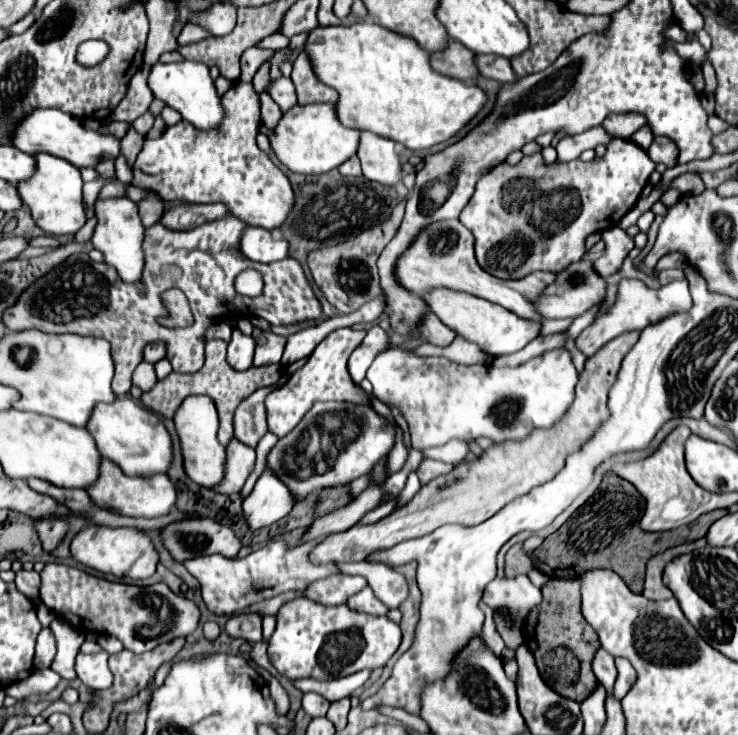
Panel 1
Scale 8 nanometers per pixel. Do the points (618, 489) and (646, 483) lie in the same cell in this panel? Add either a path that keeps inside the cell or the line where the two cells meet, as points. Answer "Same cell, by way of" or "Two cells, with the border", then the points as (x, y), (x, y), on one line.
Two cells, with the border (612, 473), (631, 482), (644, 497), (645, 511), (643, 511), (643, 516), (640, 520), (640, 528), (651, 533), (667, 532), (678, 528)

